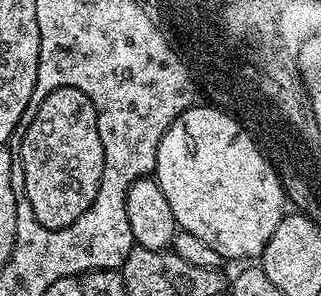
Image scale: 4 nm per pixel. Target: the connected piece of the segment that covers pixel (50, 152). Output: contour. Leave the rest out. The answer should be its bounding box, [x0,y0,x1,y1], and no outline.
[16,86,104,228]

